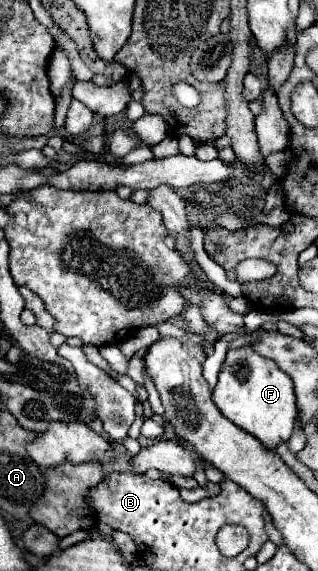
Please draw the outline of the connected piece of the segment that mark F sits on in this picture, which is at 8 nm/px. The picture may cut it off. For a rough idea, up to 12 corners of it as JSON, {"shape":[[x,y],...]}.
{"shape":[[228,350],[212,400],[268,450],[294,432],[292,380]]}

